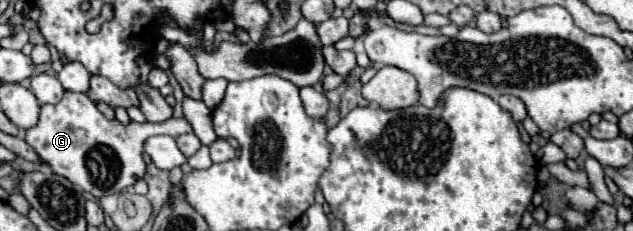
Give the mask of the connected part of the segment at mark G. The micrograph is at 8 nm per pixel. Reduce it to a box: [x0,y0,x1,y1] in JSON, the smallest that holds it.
[25,92,193,198]

